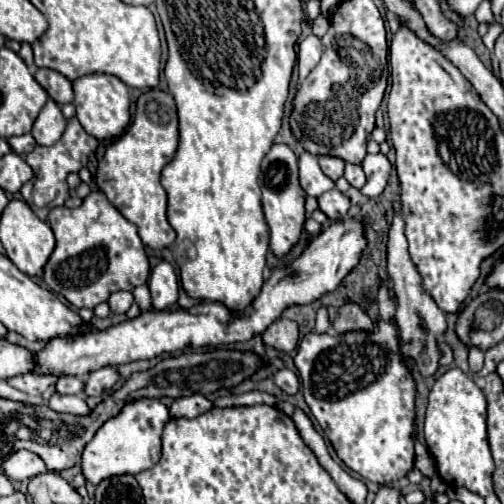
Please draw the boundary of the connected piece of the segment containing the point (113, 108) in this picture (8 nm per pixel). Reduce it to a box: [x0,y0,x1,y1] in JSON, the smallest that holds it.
[74,75,130,139]

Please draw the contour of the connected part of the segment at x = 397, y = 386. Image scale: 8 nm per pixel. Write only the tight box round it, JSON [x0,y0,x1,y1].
[294,321,414,485]

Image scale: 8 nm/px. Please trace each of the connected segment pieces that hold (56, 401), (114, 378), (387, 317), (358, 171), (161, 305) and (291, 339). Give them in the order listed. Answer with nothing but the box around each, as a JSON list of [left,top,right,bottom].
[[48,393,90,415],[84,367,118,397],[377,287,396,322],[344,163,366,189],[148,261,178,311],[264,319,300,351]]

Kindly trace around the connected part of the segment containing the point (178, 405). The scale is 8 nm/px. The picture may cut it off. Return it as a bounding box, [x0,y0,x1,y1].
[170,393,214,419]

